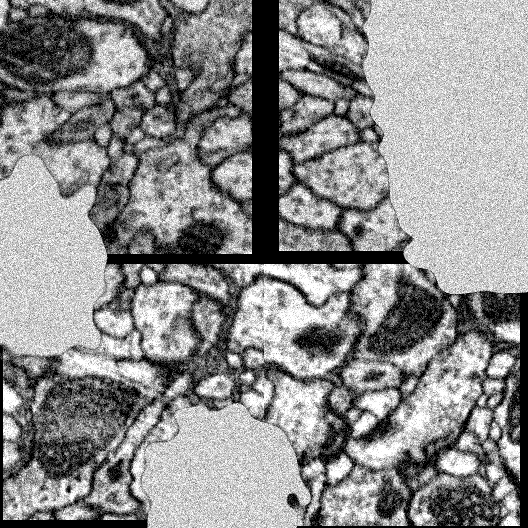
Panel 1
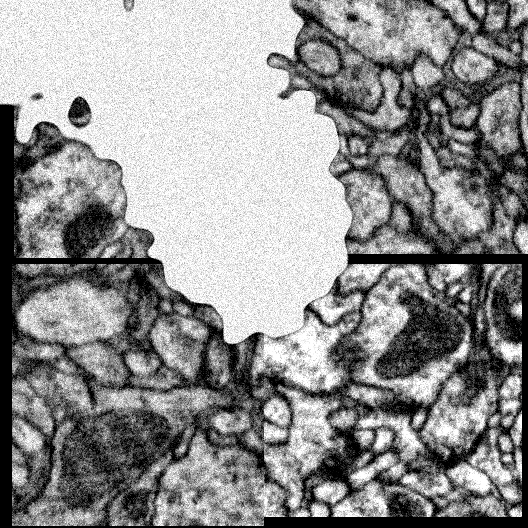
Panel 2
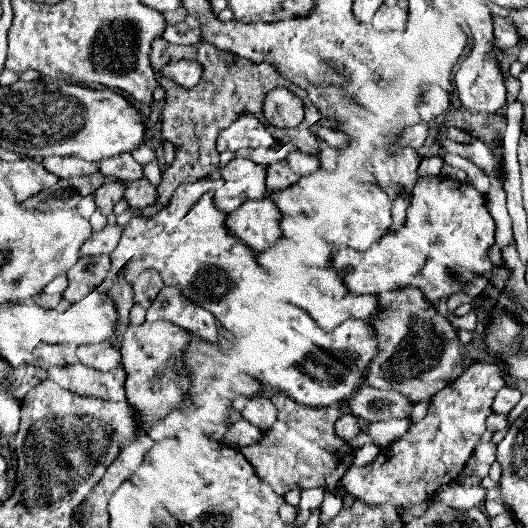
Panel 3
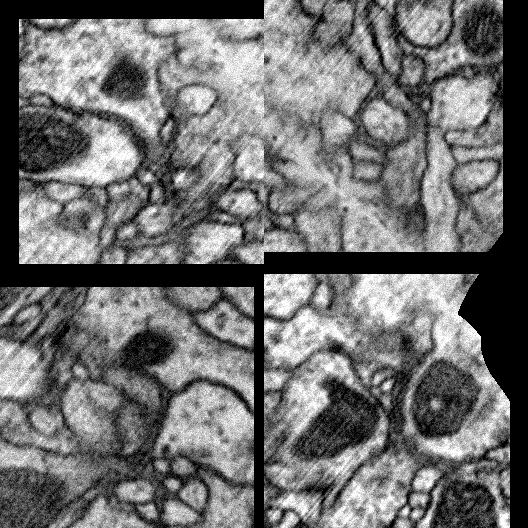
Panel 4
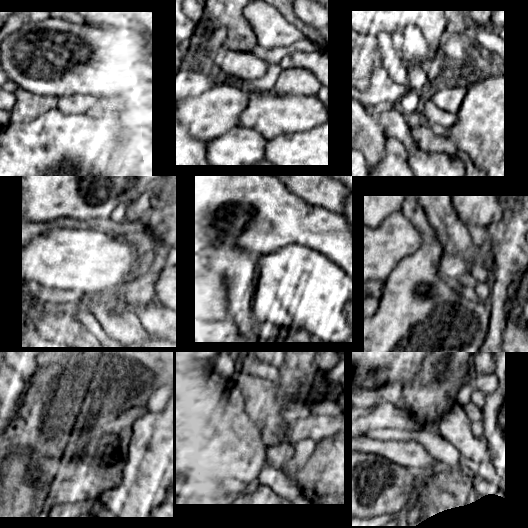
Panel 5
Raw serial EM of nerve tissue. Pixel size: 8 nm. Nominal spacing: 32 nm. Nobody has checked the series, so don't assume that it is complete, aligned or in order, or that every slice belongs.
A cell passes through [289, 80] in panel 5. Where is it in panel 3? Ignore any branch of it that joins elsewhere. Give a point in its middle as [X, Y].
[291, 169]

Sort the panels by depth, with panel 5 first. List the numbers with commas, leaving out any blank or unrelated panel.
5, 2, 4, 1, 3

